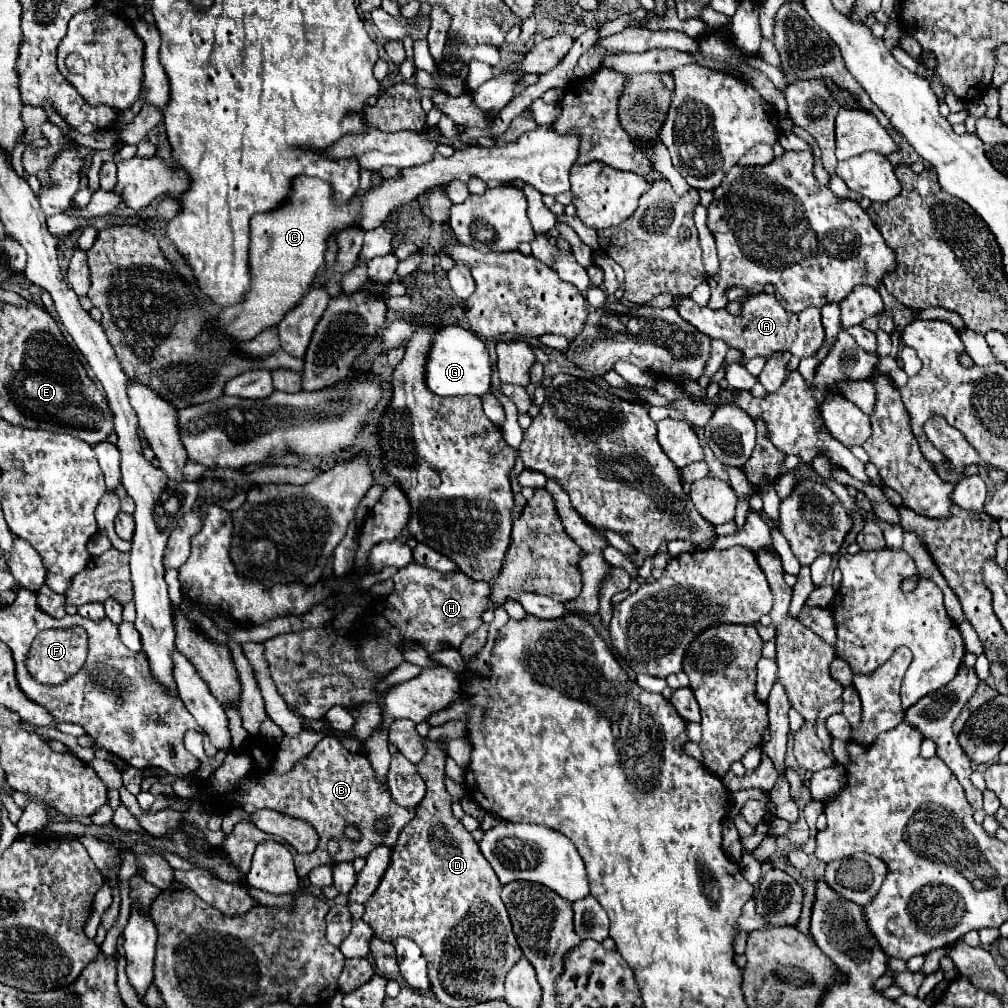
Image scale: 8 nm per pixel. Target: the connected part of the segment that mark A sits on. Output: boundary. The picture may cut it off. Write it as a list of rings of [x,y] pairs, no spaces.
[[[759,293],[749,297],[741,305],[743,319],[733,317],[731,313],[727,313],[727,309],[713,311],[709,307],[699,307],[689,297],[679,297],[677,309],[679,309],[679,315],[683,315],[691,325],[695,325],[699,331],[709,335],[711,339],[723,339],[729,347],[739,347],[743,351],[743,361],[741,361],[743,365],[747,363],[747,359],[753,359],[756,356],[770,358],[773,351],[789,351],[795,357],[813,357],[825,341],[817,307],[807,307],[801,313],[791,313],[783,309],[783,305],[777,301],[775,295],[769,295],[769,293]]]

